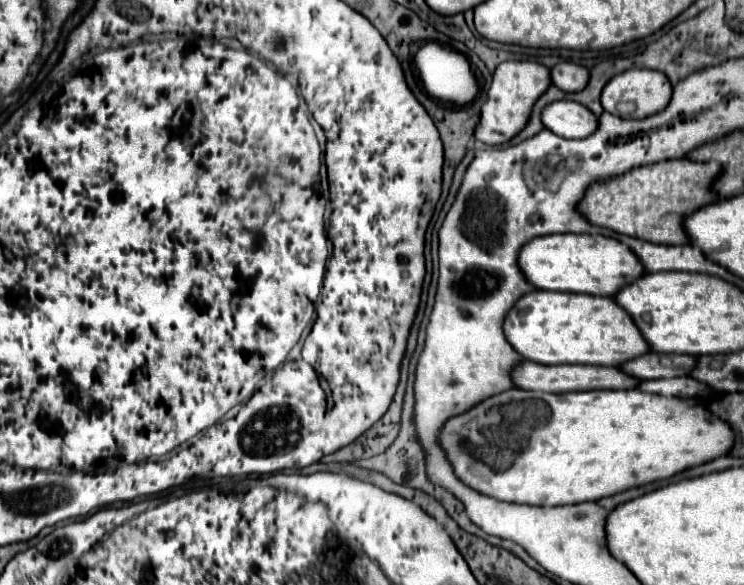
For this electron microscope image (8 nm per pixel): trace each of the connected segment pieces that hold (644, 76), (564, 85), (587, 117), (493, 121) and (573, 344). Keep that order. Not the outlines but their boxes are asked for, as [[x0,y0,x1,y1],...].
[[601,70,673,118],[551,62,589,92],[541,102,597,138],[475,62,551,146],[503,290,649,366]]

